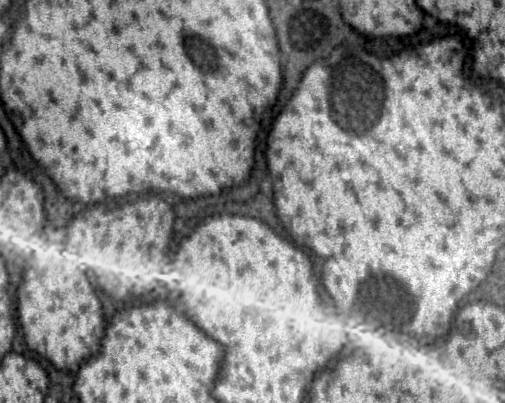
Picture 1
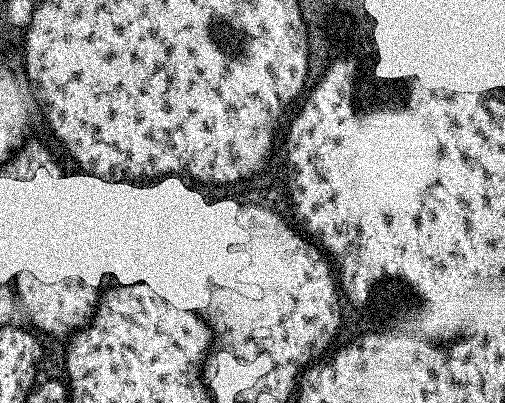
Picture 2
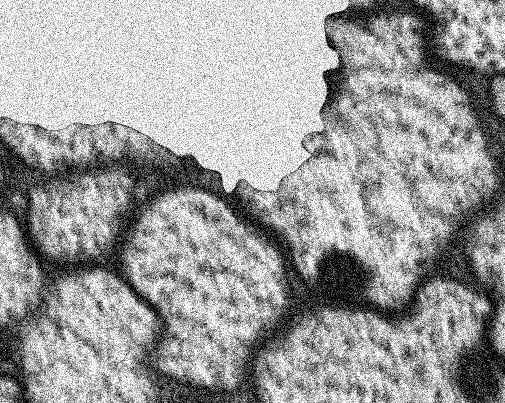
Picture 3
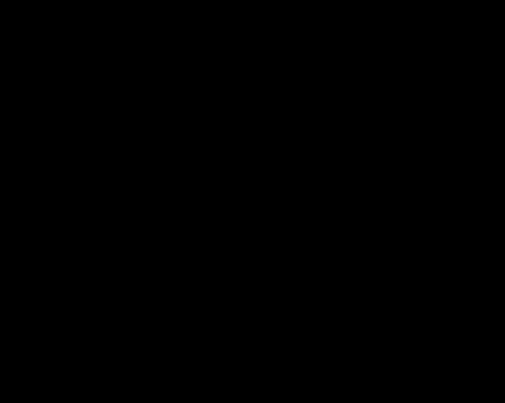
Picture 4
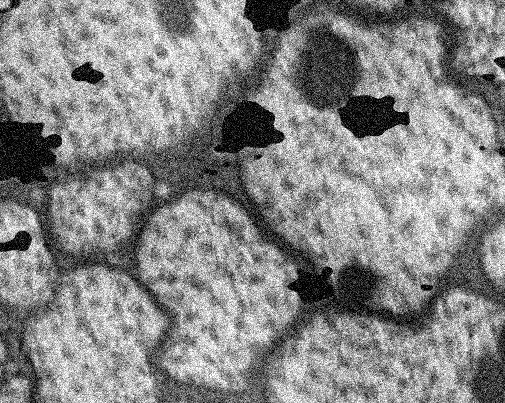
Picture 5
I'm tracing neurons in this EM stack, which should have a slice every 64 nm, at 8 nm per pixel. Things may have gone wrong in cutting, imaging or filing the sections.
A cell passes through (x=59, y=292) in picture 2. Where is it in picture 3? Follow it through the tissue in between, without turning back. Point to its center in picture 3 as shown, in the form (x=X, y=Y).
(x=5, y=279)

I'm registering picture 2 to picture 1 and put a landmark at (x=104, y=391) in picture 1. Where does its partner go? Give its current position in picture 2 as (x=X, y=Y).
(x=100, y=371)

